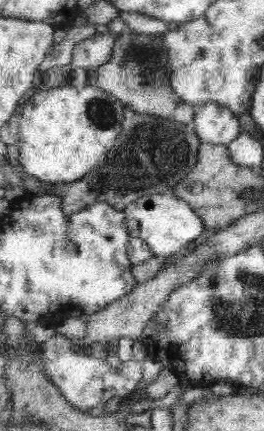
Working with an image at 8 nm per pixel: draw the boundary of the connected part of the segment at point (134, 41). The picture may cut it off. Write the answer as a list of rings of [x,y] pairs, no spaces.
[[[127,30],[121,32],[116,36],[109,60],[95,67],[94,71],[95,76],[87,70],[87,76],[91,77],[89,85],[108,92],[139,114],[153,114],[188,124],[192,122],[198,109],[183,101],[171,87],[169,49],[163,43],[161,34],[149,35]]]

